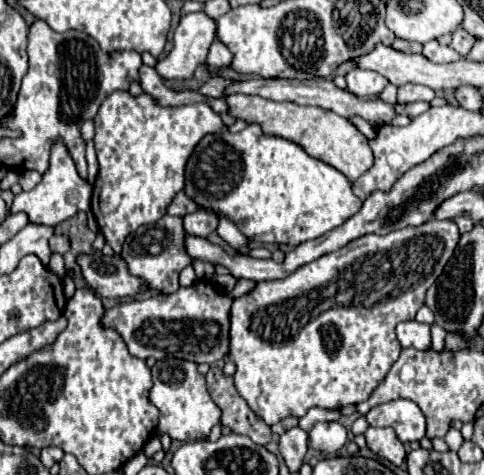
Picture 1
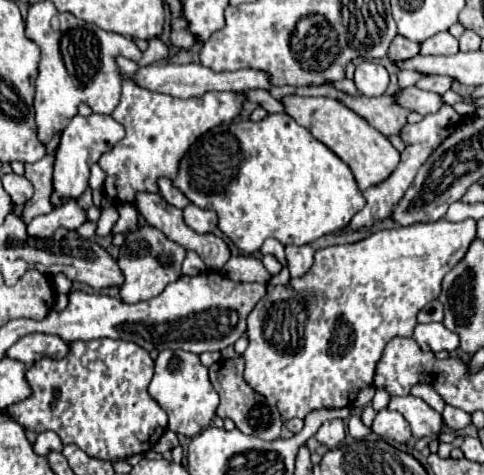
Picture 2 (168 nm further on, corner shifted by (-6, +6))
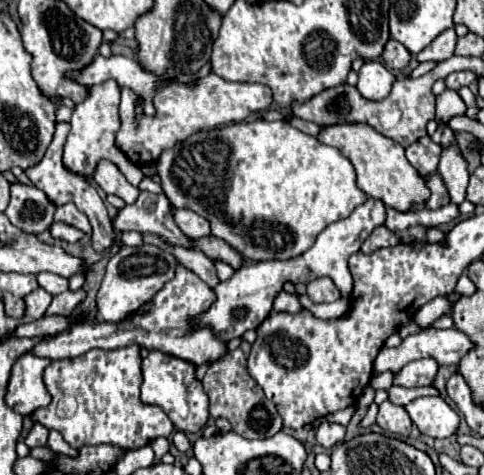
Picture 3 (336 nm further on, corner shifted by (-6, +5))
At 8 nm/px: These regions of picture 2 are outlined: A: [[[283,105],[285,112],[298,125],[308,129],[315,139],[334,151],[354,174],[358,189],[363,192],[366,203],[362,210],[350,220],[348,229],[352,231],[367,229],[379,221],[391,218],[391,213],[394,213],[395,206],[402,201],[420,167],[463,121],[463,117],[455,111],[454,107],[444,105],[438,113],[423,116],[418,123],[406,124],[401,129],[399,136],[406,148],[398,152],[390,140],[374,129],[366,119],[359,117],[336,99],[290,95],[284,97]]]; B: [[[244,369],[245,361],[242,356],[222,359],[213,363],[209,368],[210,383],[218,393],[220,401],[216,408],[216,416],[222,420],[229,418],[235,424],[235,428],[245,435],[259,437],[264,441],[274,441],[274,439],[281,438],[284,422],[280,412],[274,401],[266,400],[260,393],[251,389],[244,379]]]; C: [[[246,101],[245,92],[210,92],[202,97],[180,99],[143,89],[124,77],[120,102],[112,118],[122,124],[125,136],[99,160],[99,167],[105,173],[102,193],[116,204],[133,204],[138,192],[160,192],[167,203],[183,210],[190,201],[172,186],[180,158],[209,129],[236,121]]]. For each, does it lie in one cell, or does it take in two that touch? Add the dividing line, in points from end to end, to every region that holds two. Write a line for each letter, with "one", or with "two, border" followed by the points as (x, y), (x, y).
A: two, border (401, 152), (398, 163), (389, 175), (378, 184), (369, 186), (363, 192)
B: one
C: two, border (171, 180), (166, 176), (161, 176), (156, 182), (159, 191)

